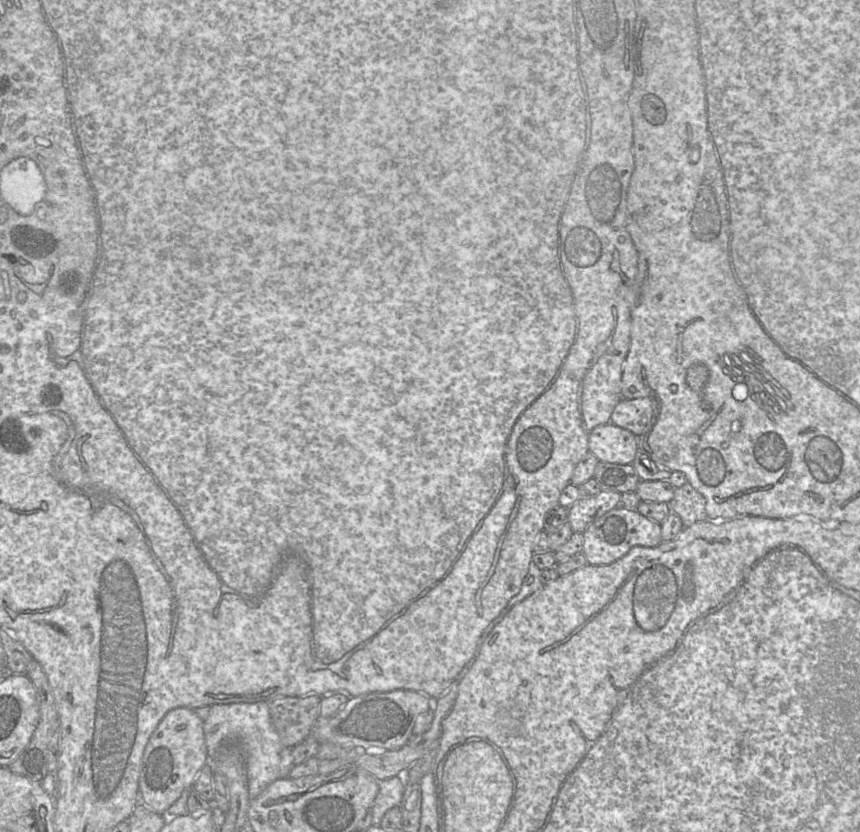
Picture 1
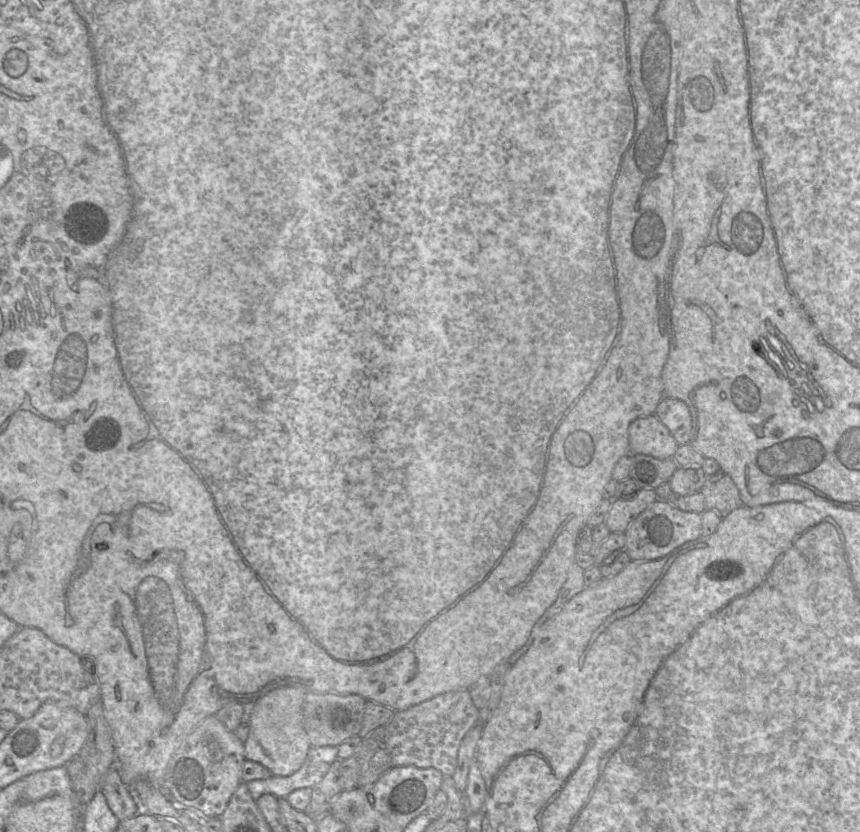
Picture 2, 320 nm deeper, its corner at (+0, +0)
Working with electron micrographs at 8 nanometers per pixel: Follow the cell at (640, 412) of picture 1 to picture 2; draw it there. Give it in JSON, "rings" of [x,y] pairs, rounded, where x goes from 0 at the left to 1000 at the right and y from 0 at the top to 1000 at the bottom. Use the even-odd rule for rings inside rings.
{"rings":[[[773,476],[760,499],[778,516],[790,535],[803,534],[809,523],[809,508],[794,482]]]}

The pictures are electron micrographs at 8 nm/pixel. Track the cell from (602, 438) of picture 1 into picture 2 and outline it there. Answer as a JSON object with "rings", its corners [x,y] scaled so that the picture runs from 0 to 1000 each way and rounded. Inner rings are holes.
{"rings":[[[759,498],[735,506],[730,514],[731,543],[764,552],[783,550],[790,534],[778,516]]]}

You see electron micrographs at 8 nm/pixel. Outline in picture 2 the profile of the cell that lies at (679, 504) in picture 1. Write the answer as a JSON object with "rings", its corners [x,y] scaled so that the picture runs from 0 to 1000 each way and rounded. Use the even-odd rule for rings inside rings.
{"rings":[[[841,566],[822,571],[813,591],[819,596],[820,612],[829,613],[840,621],[864,608],[859,588]]]}

